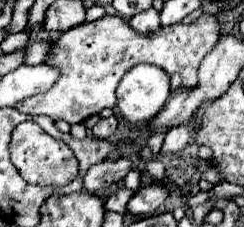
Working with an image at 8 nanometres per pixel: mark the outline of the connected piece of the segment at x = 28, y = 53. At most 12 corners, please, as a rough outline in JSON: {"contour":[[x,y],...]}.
{"contour":[[49,41],[25,49],[27,65],[39,65],[49,53]]}

